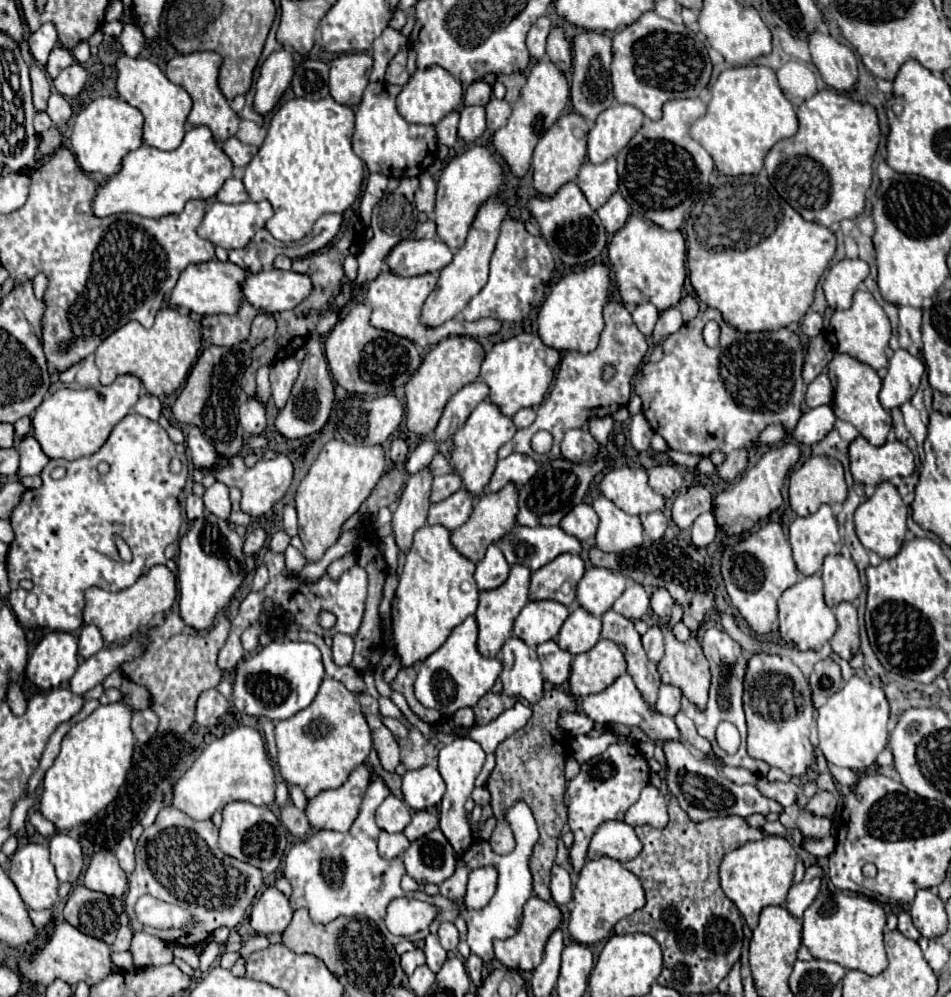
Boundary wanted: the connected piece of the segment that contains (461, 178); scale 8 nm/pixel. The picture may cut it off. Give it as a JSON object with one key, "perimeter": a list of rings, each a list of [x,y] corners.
{"perimeter":[[[474,146],[468,152],[452,158],[448,162],[448,166],[442,170],[440,180],[438,180],[436,206],[434,206],[434,222],[436,222],[438,238],[452,252],[456,252],[466,242],[468,228],[470,228],[480,204],[486,198],[498,194],[502,188],[504,188],[502,168],[484,146]]]}

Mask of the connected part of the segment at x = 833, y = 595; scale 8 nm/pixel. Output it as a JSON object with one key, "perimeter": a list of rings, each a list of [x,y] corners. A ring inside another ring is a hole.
{"perimeter":[[[840,554],[824,558],[822,580],[824,598],[830,608],[836,608],[840,602],[852,602],[862,592],[856,564],[852,562],[852,558],[844,558]]]}

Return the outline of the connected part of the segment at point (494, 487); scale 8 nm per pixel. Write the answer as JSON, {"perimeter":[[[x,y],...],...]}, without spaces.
{"perimeter":[[[510,454],[498,460],[494,476],[490,480],[490,490],[498,492],[506,482],[512,482],[514,486],[524,486],[524,482],[528,482],[532,474],[536,474],[536,470],[538,466],[532,458],[524,454]]]}

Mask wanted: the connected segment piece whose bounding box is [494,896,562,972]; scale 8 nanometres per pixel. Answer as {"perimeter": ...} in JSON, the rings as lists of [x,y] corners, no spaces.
{"perimeter":[[[530,896],[526,906],[524,906],[524,916],[522,916],[522,924],[518,928],[518,932],[512,938],[506,940],[496,940],[494,942],[494,952],[496,952],[496,960],[510,968],[510,970],[522,970],[522,972],[530,972],[534,970],[540,962],[542,962],[542,954],[544,954],[544,944],[548,940],[548,936],[562,924],[562,912],[558,906],[552,906],[550,902],[544,902],[536,896]]]}

